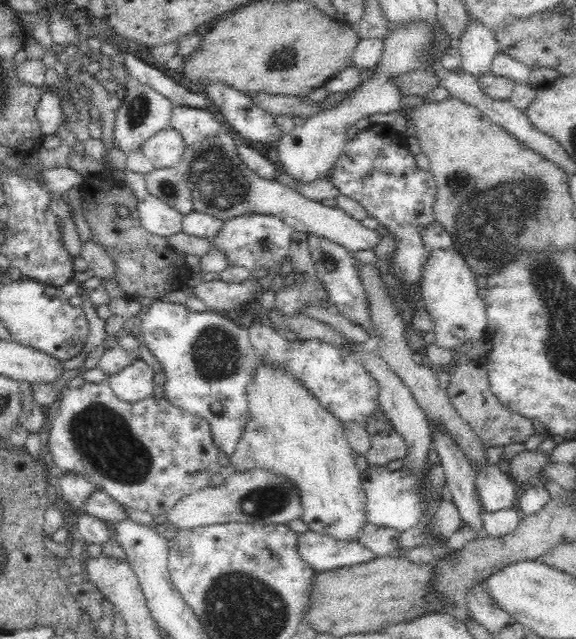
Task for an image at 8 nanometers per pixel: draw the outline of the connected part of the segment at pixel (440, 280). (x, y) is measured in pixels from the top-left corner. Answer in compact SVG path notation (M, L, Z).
M430 251L430 258L423 270L420 302L427 309L427 316L431 317L435 345L455 351L467 340L473 343L484 340L487 326L486 306L477 295L476 277L457 251Z

